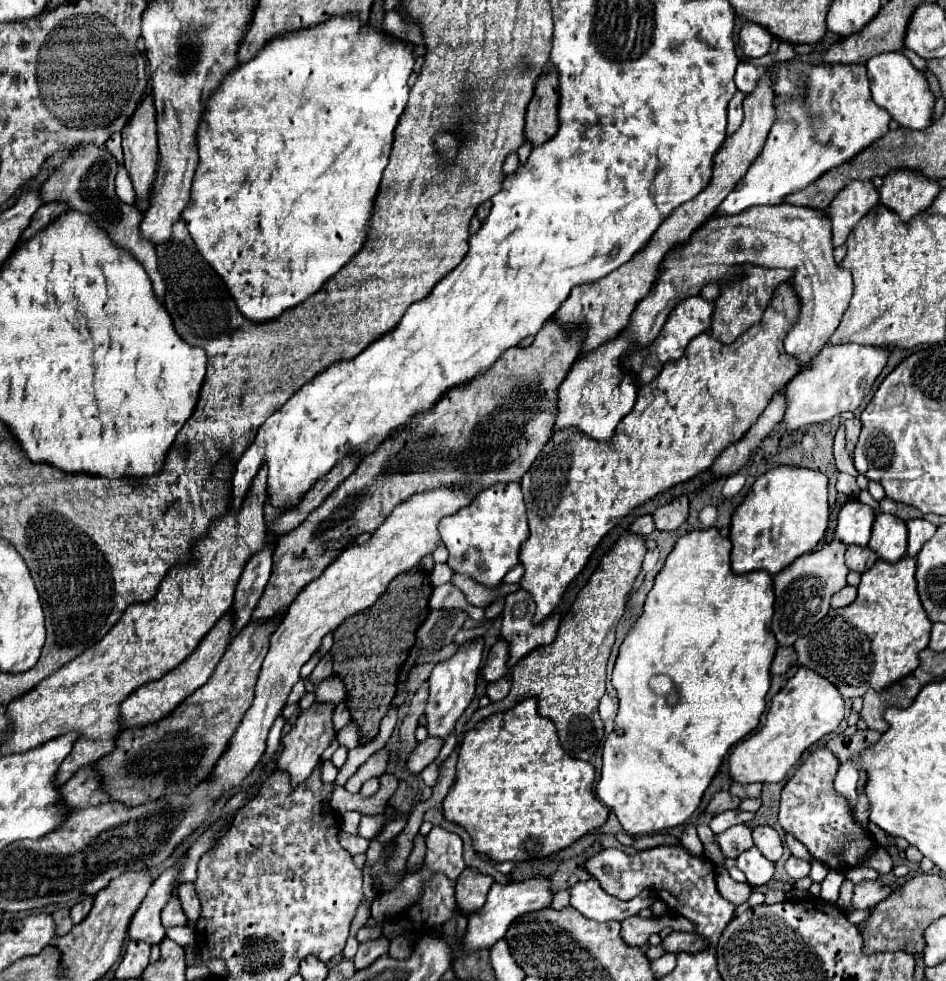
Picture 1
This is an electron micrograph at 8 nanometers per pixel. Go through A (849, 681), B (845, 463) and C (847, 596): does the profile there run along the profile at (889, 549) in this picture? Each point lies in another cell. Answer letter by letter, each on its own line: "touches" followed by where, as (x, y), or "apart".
A: touches (890, 561)
B: apart
C: apart

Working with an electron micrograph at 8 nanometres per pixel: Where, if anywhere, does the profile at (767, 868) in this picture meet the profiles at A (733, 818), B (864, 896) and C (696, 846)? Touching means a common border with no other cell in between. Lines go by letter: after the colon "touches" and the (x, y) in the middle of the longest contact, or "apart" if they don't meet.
A: apart
B: apart
C: apart

